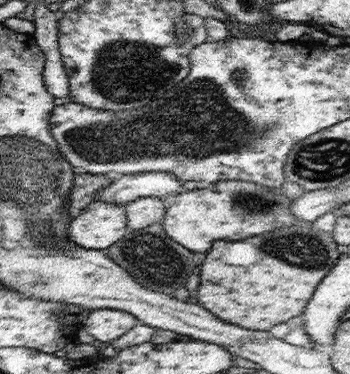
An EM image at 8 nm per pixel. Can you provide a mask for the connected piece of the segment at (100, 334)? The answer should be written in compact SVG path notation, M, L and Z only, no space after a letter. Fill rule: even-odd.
M97 309L91 310L83 328L95 340L111 342L119 340L123 334L138 324L134 316L119 309Z

